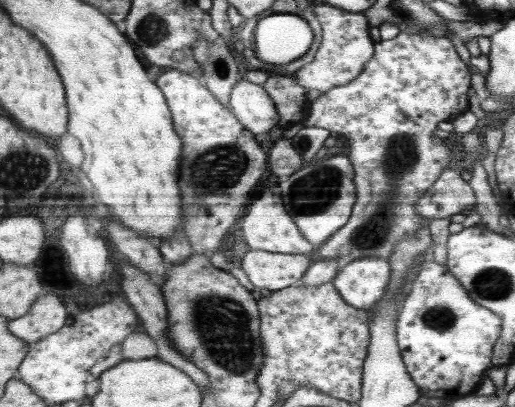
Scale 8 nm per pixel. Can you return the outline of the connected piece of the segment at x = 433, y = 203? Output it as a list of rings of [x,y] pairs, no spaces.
[[[445,168],[414,206],[423,218],[443,219],[472,208],[475,202],[475,192],[469,182],[457,171]]]

